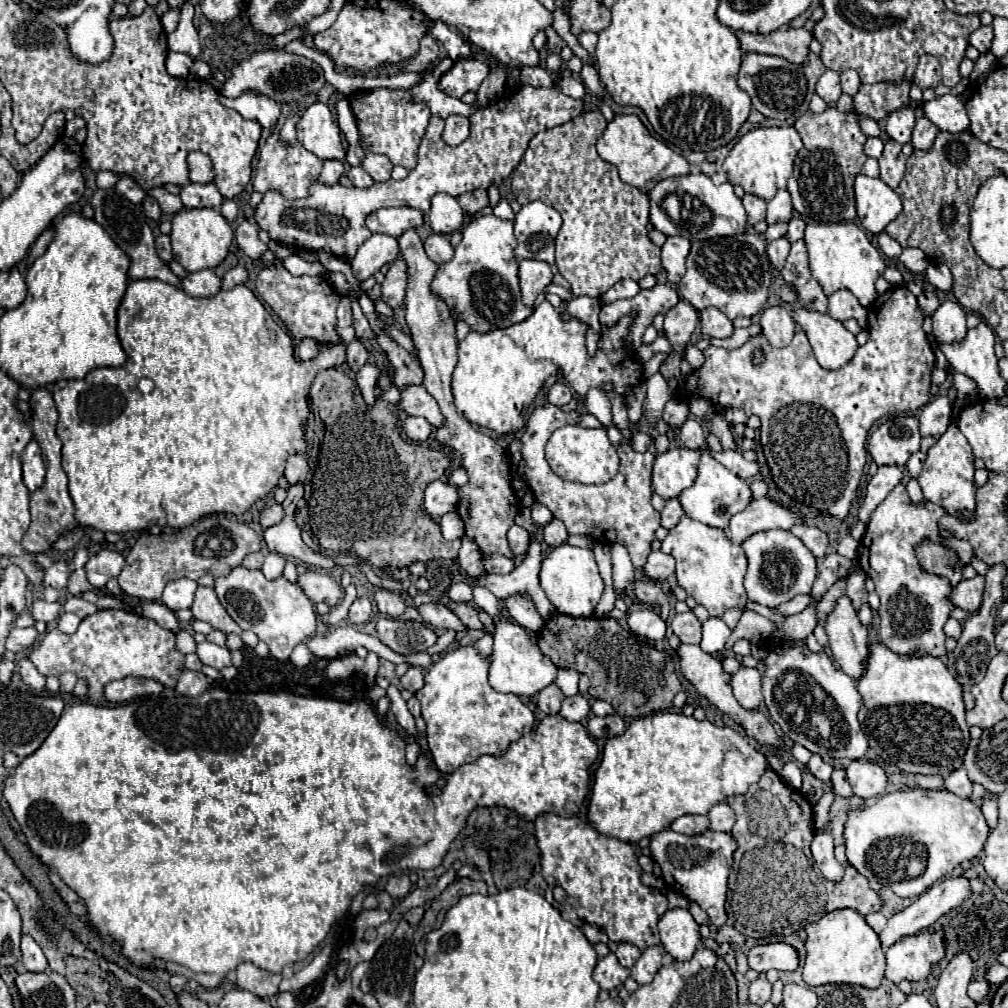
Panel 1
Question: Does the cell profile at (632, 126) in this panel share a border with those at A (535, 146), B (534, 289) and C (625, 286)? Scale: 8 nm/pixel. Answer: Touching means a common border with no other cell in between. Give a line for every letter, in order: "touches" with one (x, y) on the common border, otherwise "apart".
A: touches (614, 164)
B: apart
C: apart

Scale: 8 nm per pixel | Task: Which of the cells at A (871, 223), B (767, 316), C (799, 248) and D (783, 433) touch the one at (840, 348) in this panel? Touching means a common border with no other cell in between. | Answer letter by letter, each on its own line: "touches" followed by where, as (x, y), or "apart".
A: apart
B: touches (791, 315)
C: touches (811, 309)
D: touches (818, 360)

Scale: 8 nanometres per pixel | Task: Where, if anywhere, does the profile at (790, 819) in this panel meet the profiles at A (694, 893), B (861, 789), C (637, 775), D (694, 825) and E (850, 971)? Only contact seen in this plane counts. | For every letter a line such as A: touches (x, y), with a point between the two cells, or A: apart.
A: touches (728, 875)
B: apart
C: touches (734, 795)
D: apart
E: touches (833, 911)

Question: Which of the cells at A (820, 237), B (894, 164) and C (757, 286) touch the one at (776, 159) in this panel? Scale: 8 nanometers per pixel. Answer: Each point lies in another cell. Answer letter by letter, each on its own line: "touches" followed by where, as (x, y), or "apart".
A: apart
B: apart
C: apart

